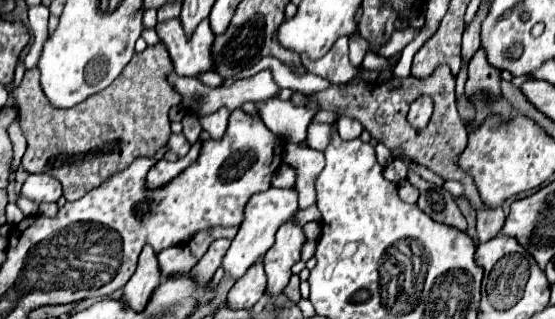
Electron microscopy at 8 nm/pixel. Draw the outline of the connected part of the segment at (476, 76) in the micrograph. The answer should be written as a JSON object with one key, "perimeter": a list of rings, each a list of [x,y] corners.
{"perimeter":[[[479,48],[473,58],[469,60],[469,78],[465,84],[465,94],[473,96],[477,90],[485,90],[491,94],[491,98],[499,96],[499,84],[501,84],[501,70],[495,68],[487,60],[487,52]]]}

